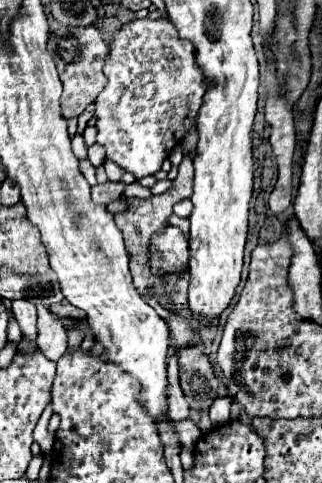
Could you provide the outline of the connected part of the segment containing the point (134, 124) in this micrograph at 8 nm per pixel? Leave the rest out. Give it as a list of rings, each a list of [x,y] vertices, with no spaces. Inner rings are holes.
[[[140,18],[140,20],[132,20],[132,22],[128,22],[128,24],[124,24],[120,30],[116,30],[114,34],[112,34],[112,42],[110,42],[110,52],[108,52],[108,58],[106,58],[106,64],[104,64],[104,76],[106,76],[106,86],[104,86],[104,90],[100,92],[100,96],[96,98],[96,128],[98,128],[98,144],[102,144],[104,148],[106,148],[106,158],[108,160],[112,160],[112,162],[116,162],[120,168],[124,168],[126,172],[132,172],[138,180],[140,178],[144,178],[144,176],[152,176],[152,174],[156,174],[158,170],[160,170],[160,166],[162,166],[162,162],[170,156],[170,152],[174,150],[174,146],[178,146],[180,142],[182,142],[182,138],[190,132],[190,130],[196,130],[196,114],[198,114],[198,110],[200,110],[200,106],[202,106],[202,98],[204,98],[204,94],[206,94],[206,90],[208,90],[208,80],[206,80],[206,76],[202,74],[202,70],[200,70],[200,66],[196,64],[196,50],[194,50],[194,46],[188,42],[188,40],[182,40],[180,36],[178,36],[178,32],[176,32],[176,28],[174,28],[174,24],[168,20],[168,18],[156,18],[156,20],[152,20],[152,18]]]

